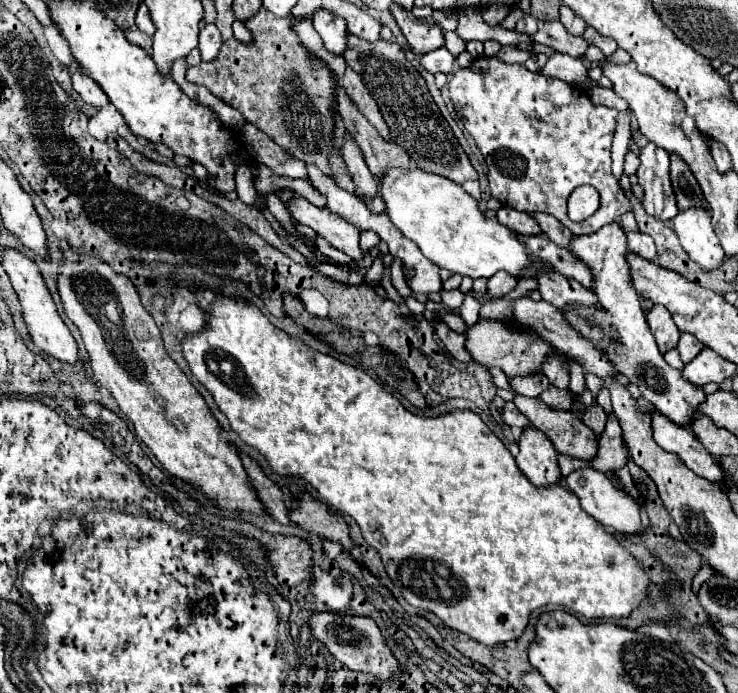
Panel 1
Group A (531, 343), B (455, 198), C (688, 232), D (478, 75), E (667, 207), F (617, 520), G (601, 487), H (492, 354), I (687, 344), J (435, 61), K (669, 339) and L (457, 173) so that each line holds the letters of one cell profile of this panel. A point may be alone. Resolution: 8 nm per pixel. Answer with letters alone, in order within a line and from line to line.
A H
B
C
D
E
F G
I
J
K
L

